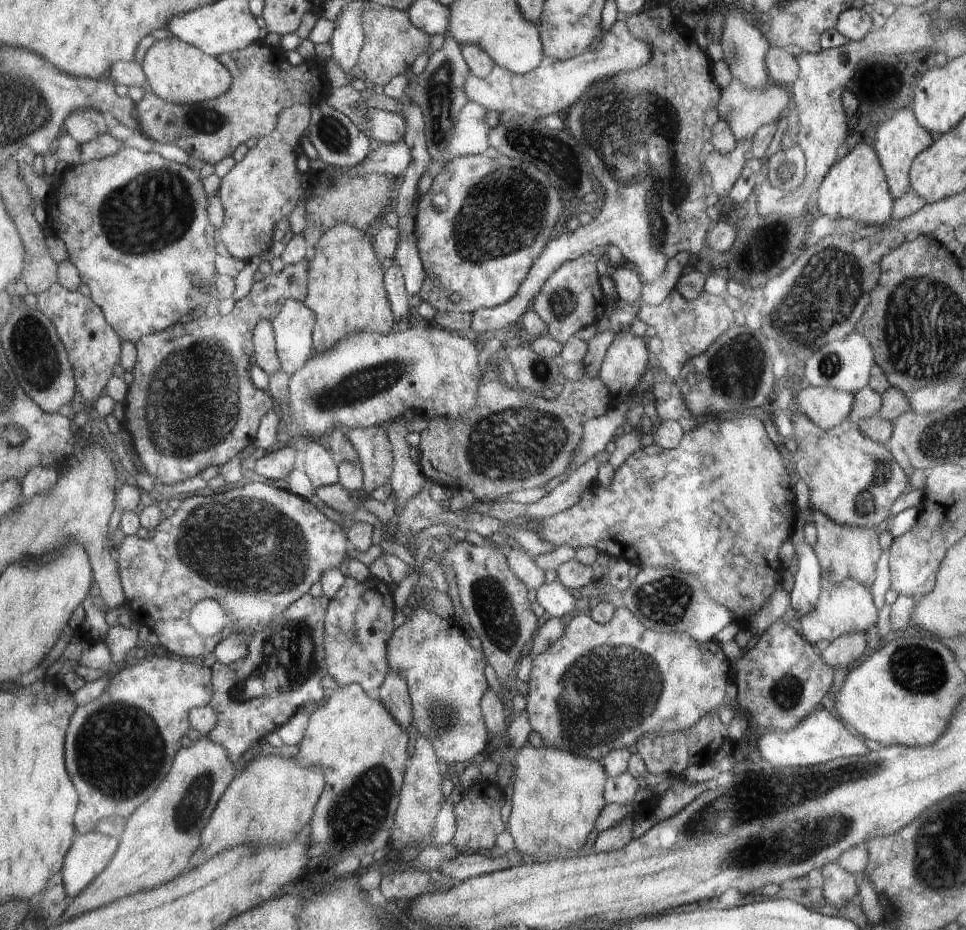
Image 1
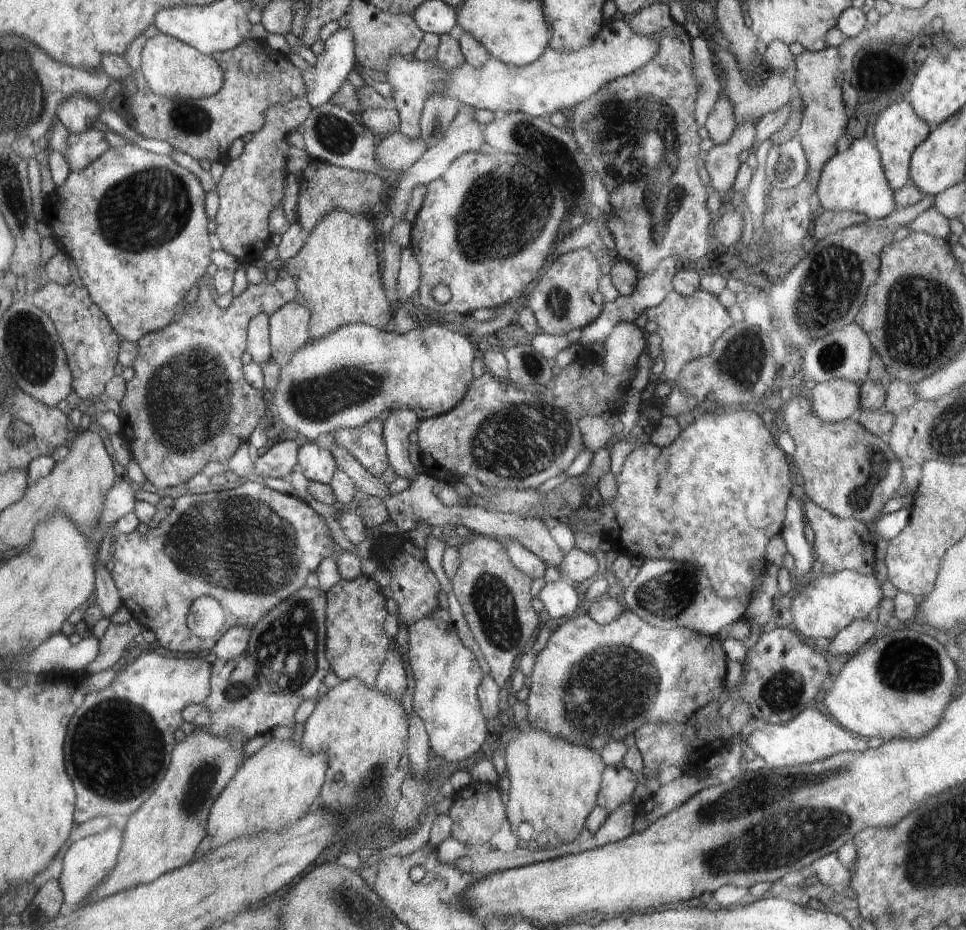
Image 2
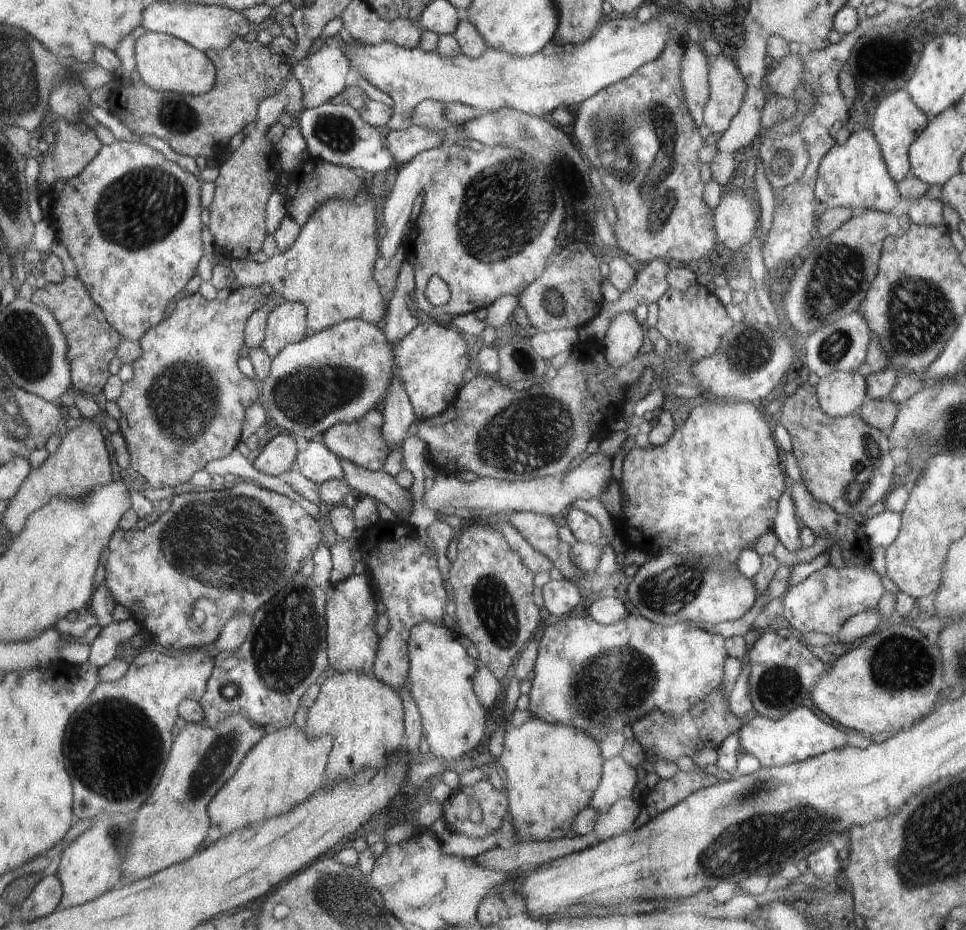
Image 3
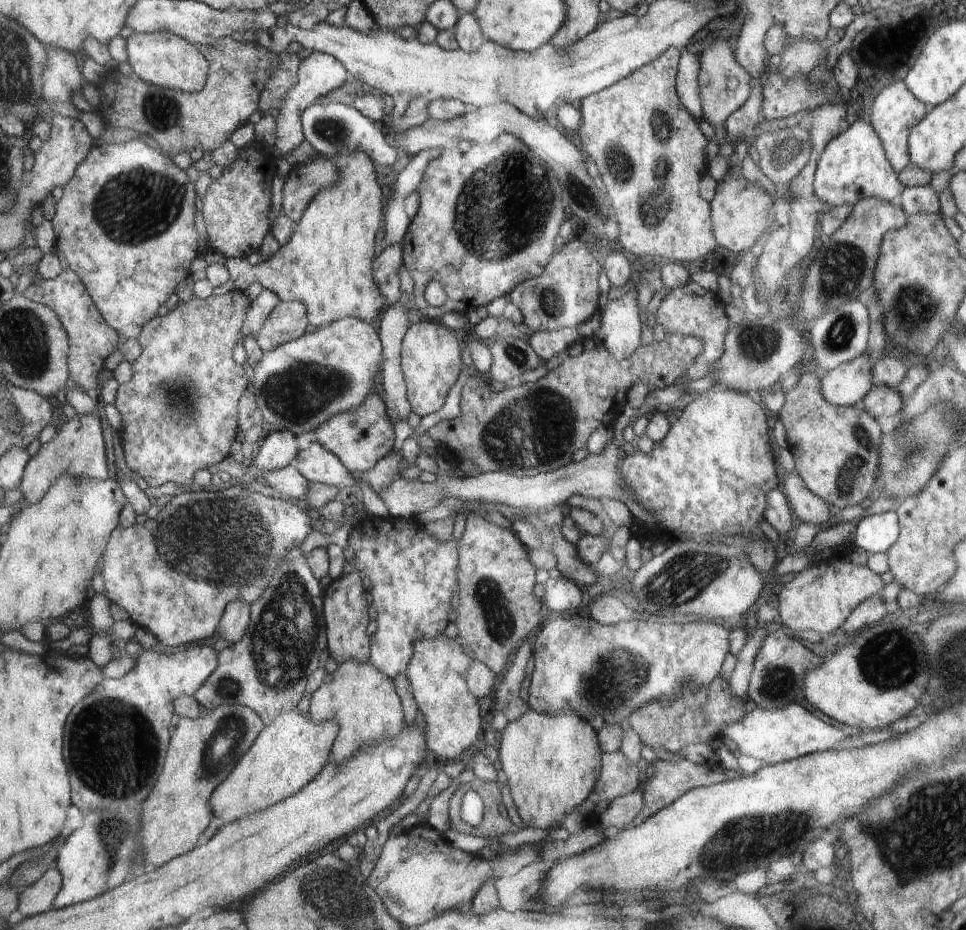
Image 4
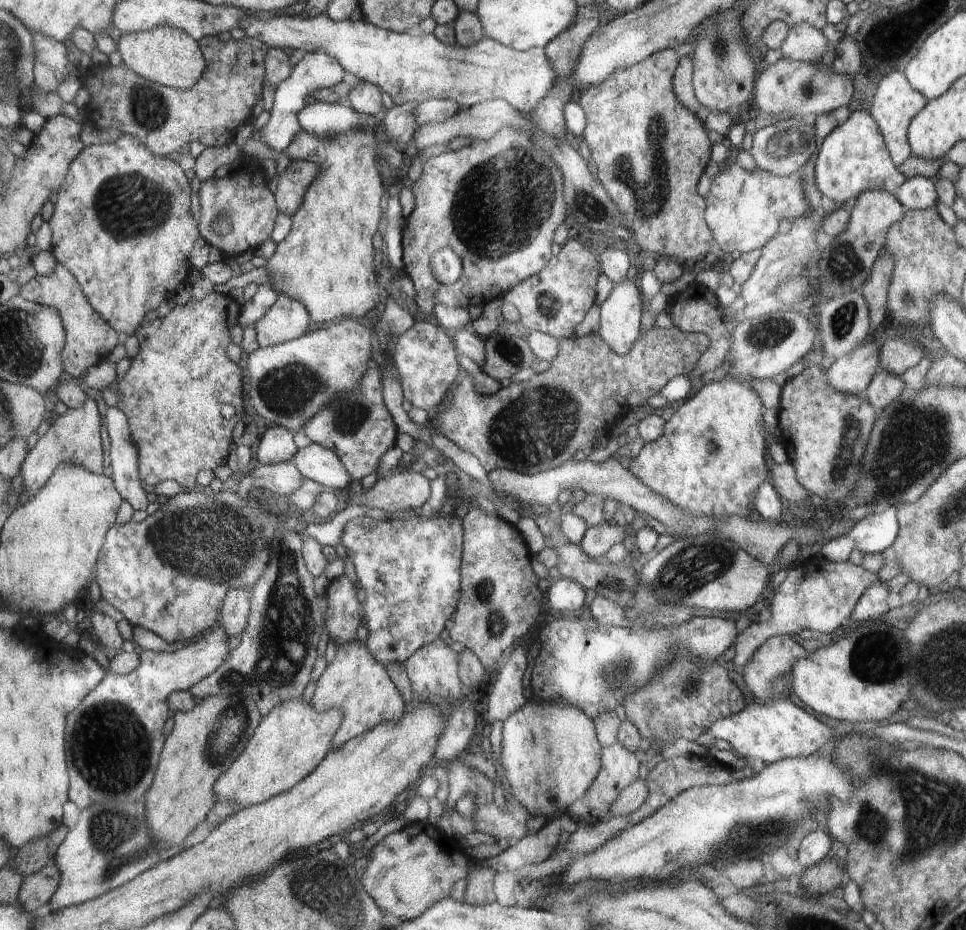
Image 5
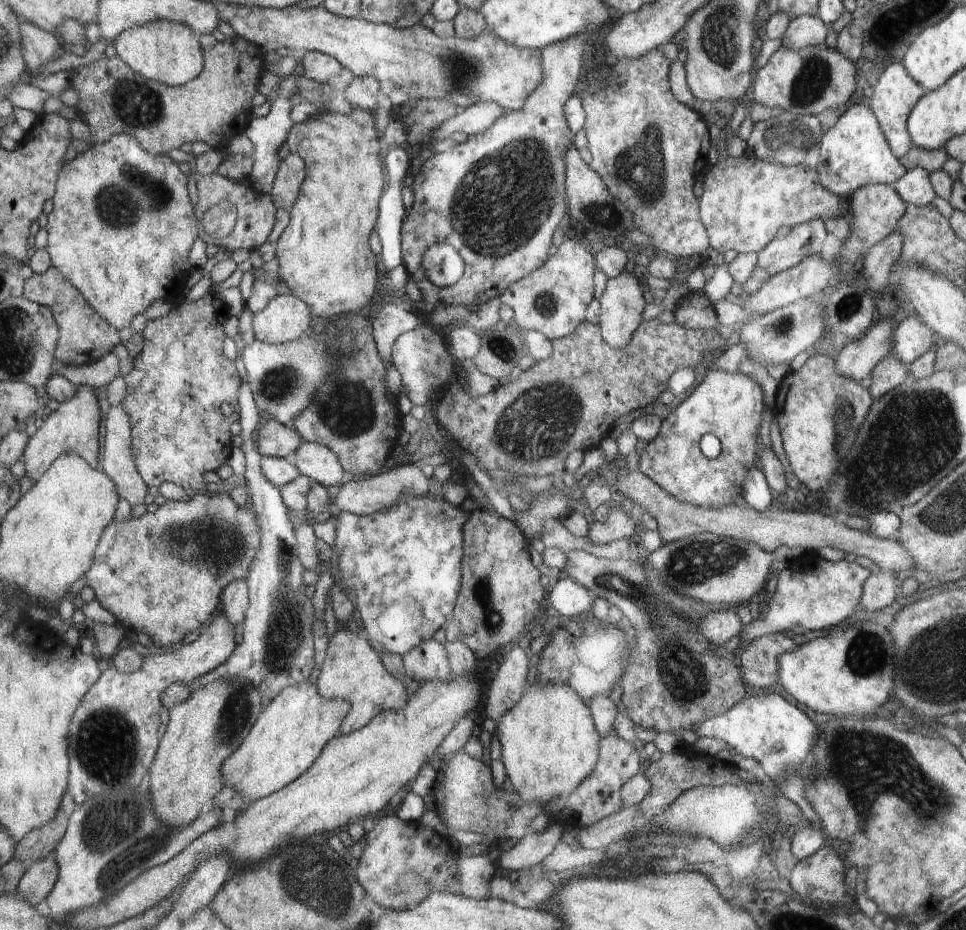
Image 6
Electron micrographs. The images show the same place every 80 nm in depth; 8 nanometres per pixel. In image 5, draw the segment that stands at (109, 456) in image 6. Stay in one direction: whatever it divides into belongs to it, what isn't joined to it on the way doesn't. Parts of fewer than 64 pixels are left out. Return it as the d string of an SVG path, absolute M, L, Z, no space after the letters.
M116 406L108 407L105 421L111 442L111 479L123 500L128 501L134 510L145 510L149 503L147 494L140 485L138 447L130 437L128 419Z

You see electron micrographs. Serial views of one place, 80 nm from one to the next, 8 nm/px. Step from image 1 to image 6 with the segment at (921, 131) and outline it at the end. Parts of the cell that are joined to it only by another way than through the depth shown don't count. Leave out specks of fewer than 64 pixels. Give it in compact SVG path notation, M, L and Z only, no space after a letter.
M894 62L882 72L872 89L874 92L870 97L870 109L874 112L890 149L900 159L909 153L910 148L913 148L913 138L908 134L906 120L912 108L916 106L916 102L926 95L926 88L910 76L904 65Z

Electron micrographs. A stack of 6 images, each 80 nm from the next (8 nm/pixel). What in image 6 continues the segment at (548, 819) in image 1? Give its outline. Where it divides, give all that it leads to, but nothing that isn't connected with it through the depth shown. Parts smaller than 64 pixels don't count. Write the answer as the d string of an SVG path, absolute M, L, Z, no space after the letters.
M534 684L530 688L526 688L524 694L522 694L522 700L508 712L497 724L497 736L500 739L502 745L502 759L504 766L506 767L506 775L510 777L510 782L514 785L514 789L530 804L538 804L542 802L542 805L549 804L551 801L560 800L569 795L570 792L575 792L591 775L594 773L594 768L597 767L598 761L598 740L600 740L600 734L597 732L597 728L594 728L594 722L592 722L593 716L590 716L588 708L584 706L584 700L578 695L578 692L574 692L574 688L568 684Z

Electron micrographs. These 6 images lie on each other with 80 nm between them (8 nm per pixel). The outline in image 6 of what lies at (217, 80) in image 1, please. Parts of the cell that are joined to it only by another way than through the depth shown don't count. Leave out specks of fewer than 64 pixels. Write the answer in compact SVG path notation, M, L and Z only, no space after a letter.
M160 19L138 28L125 30L114 40L114 46L117 56L134 72L171 87L189 83L205 68L202 66L202 50L198 38L188 25L176 21Z

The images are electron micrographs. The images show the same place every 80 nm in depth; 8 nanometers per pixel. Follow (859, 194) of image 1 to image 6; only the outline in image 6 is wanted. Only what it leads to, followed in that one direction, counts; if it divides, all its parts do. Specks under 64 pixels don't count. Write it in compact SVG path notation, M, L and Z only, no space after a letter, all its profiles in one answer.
M863 104L846 108L838 122L824 132L819 145L817 172L820 174L821 184L844 199L868 184L893 185L908 171L890 149L874 112Z

